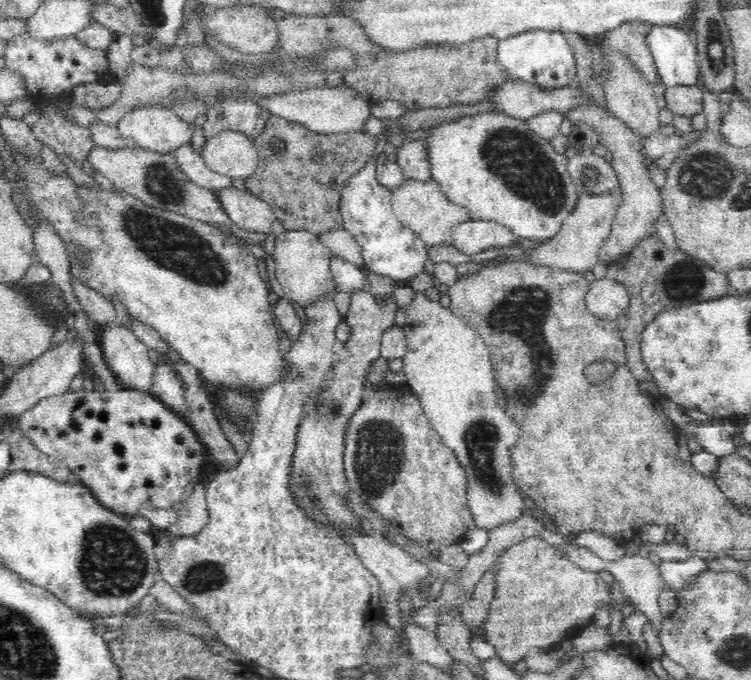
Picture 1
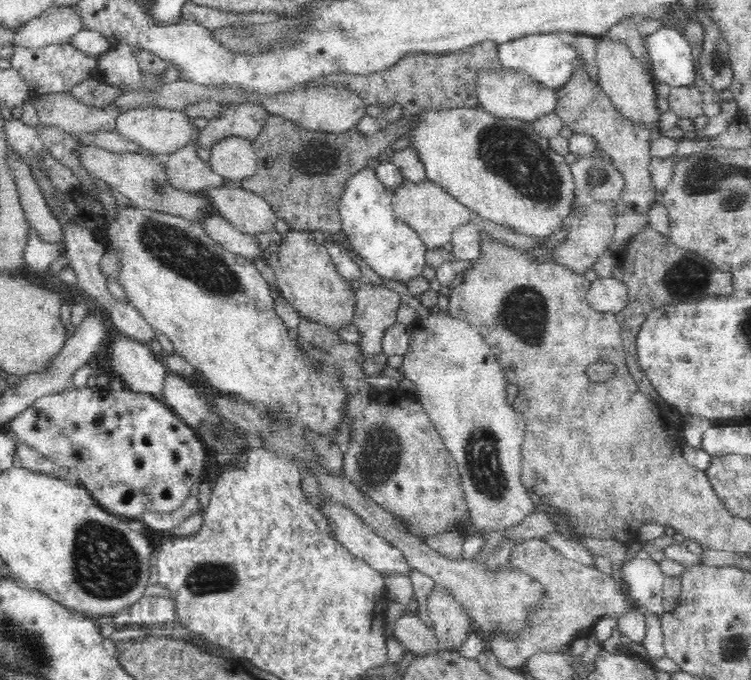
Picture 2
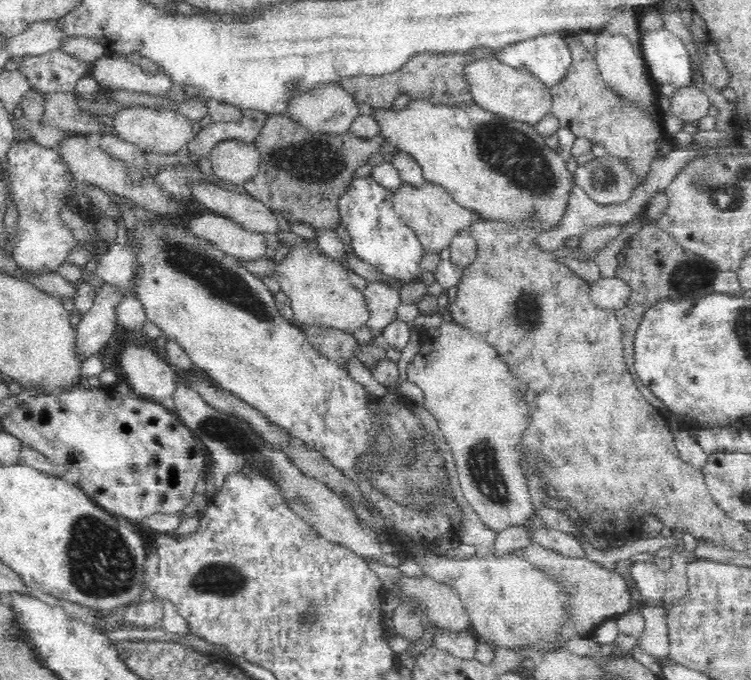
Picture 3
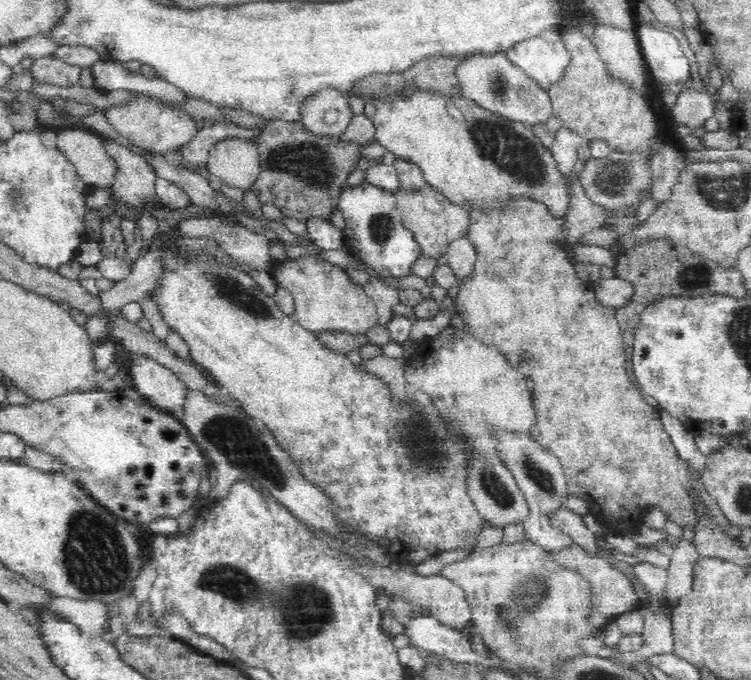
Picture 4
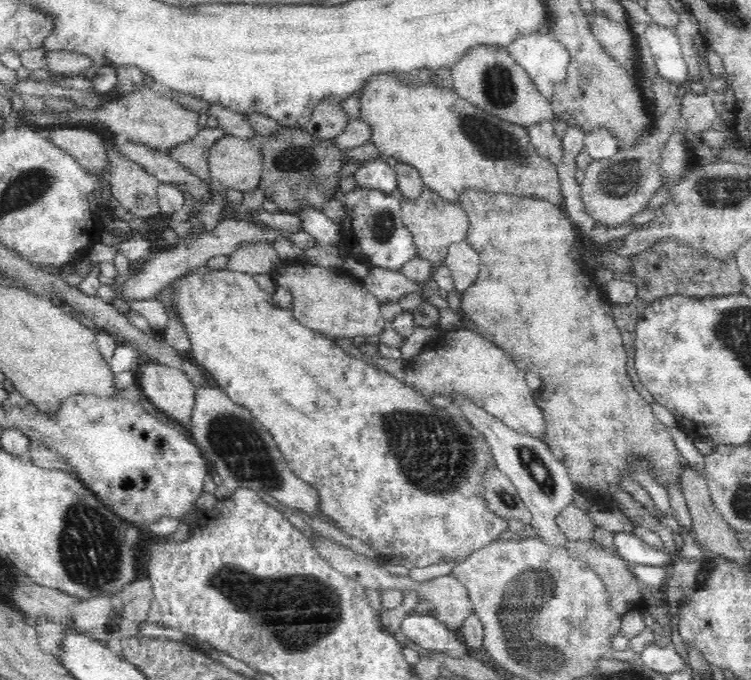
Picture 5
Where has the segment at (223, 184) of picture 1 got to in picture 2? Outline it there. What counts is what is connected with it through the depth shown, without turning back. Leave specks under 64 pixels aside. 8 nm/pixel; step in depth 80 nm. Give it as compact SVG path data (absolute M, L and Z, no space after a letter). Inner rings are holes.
M193 138L184 148L167 156L166 173L170 183L182 191L202 192L208 186L222 187L224 178L198 157Z

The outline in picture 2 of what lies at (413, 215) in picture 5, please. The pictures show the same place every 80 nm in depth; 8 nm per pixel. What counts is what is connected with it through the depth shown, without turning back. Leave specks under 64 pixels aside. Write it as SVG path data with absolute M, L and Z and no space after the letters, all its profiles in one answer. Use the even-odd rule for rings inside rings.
M426 179L419 183L405 180L394 191L392 197L394 212L402 222L413 228L424 242L426 250L442 249L444 244L451 242L455 228L475 220L473 212L467 206L458 202L439 184L431 180Z

